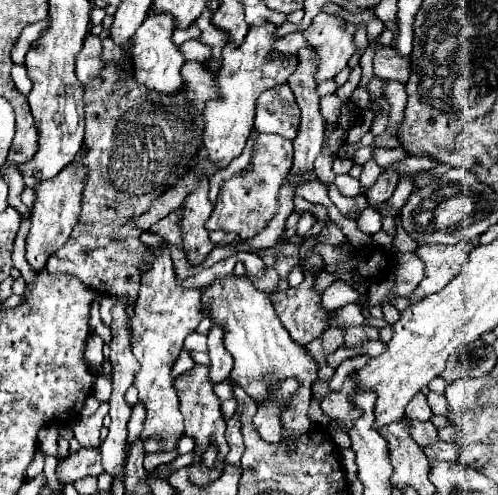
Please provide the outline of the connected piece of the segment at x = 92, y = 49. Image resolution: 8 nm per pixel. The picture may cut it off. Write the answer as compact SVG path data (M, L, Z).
M88 34L86 40L84 40L82 50L76 56L76 76L82 84L88 84L94 76L98 76L98 72L102 68L100 52L102 52L100 38Z

